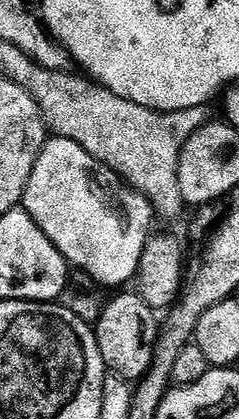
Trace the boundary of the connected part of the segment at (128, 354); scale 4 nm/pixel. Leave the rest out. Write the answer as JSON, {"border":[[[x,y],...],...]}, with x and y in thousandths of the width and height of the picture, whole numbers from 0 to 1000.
{"border":[[[556,695],[527,697],[515,706],[448,721],[444,737],[410,754],[402,800],[418,845],[435,854],[448,881],[473,895],[577,912],[644,869],[644,833],[661,826],[669,800],[669,754],[657,742],[628,735],[603,711]]]}

